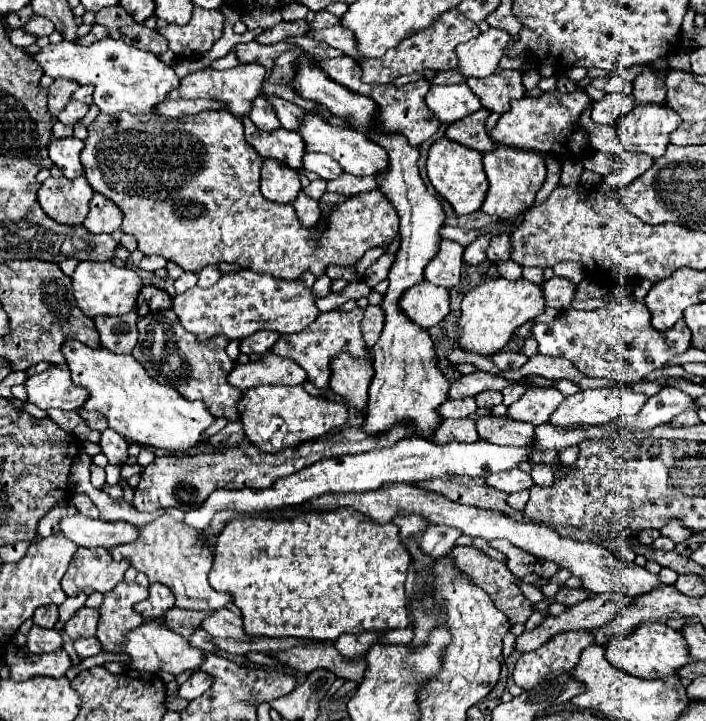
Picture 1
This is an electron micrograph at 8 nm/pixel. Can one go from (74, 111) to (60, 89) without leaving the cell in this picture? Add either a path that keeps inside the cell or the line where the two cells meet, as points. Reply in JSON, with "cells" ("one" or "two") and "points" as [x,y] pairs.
{"cells":"two","points":[[56,119],[57,116],[60,114],[60,111],[62,111],[62,109],[66,107],[68,101],[70,101],[70,99],[72,98]]}

